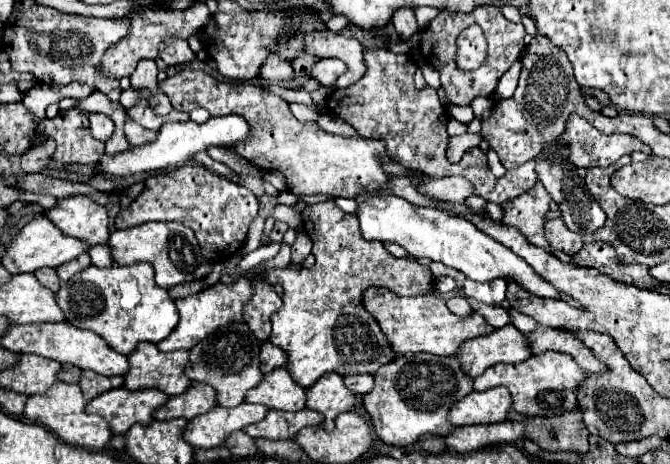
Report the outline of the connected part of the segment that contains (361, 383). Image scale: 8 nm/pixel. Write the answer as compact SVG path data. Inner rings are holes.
M355 374L355 376L345 376L345 386L353 390L355 394L365 394L373 388L373 376L371 374Z

